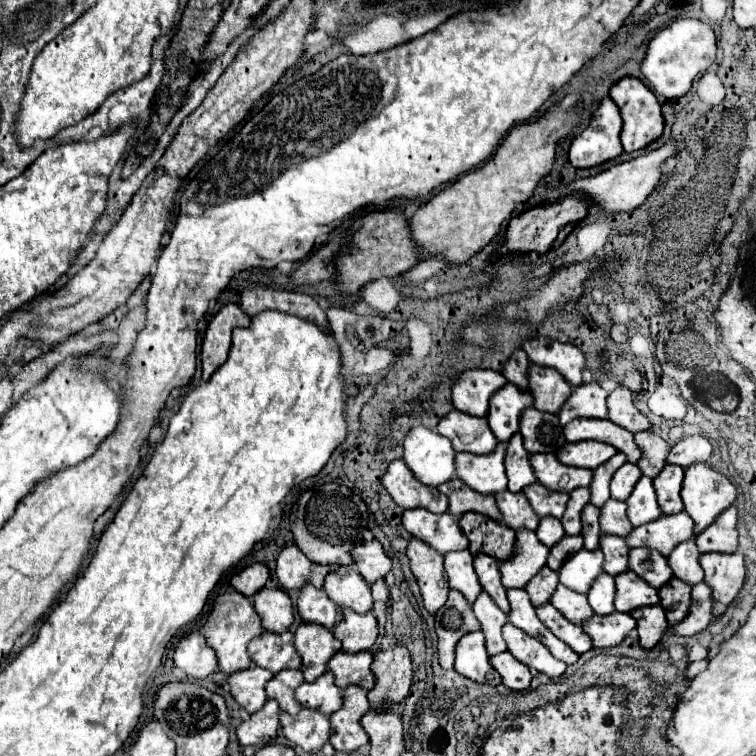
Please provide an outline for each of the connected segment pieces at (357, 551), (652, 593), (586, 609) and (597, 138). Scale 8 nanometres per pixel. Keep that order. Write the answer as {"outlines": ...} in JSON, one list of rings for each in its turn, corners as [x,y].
{"outlines":[[[[378,540],[364,542],[352,550],[352,558],[356,560],[358,572],[364,576],[368,584],[374,584],[376,580],[382,580],[392,570],[392,560],[384,552],[382,544]]],[[[624,572],[616,576],[616,610],[618,612],[632,612],[634,608],[654,606],[660,604],[658,590],[644,582],[634,572]]],[[[558,584],[556,592],[552,594],[552,606],[556,606],[570,622],[582,626],[584,620],[592,618],[592,608],[588,604],[588,598],[584,594],[576,594],[574,590]]],[[[604,98],[590,126],[572,140],[568,152],[570,164],[576,168],[592,168],[618,158],[624,152],[620,144],[622,124],[620,108],[610,98]]]]}

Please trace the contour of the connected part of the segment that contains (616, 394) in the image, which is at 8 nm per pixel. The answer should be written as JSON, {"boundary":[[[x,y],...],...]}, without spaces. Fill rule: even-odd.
{"boundary":[[[618,386],[614,392],[610,392],[608,396],[608,418],[614,424],[620,424],[622,428],[630,430],[630,432],[642,432],[648,430],[652,424],[650,420],[638,412],[638,408],[632,402],[632,392],[624,386]]]}

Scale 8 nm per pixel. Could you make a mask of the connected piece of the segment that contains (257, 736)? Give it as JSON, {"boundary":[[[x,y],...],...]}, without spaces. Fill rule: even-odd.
{"boundary":[[[268,700],[264,708],[250,716],[236,728],[236,736],[242,746],[266,746],[270,744],[280,728],[280,706],[276,700]]]}

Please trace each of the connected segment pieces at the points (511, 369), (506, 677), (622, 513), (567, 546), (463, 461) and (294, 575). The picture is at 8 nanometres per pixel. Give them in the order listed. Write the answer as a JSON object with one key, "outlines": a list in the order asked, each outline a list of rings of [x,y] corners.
{"outlines":[[[[516,350],[510,356],[510,360],[506,362],[502,374],[504,374],[504,378],[510,384],[514,384],[514,386],[518,386],[522,390],[530,390],[528,388],[528,368],[530,368],[530,360],[528,360],[526,352],[524,350]]],[[[502,652],[502,654],[492,656],[490,664],[502,676],[502,684],[506,684],[508,688],[526,690],[530,686],[530,680],[532,680],[530,670],[524,664],[520,664],[510,652]]],[[[608,500],[600,508],[600,530],[604,534],[616,534],[616,536],[628,536],[632,532],[632,524],[626,516],[626,502],[620,500]]],[[[564,536],[564,540],[560,540],[556,546],[550,548],[550,556],[546,566],[552,570],[560,570],[562,564],[574,556],[576,552],[580,552],[584,548],[584,538],[582,536]]],[[[500,442],[492,454],[456,454],[458,478],[480,494],[498,494],[506,490],[504,474],[506,444]]],[[[298,546],[284,548],[276,560],[276,576],[286,590],[296,590],[302,588],[304,584],[322,588],[326,574],[328,566],[310,562]]]]}

